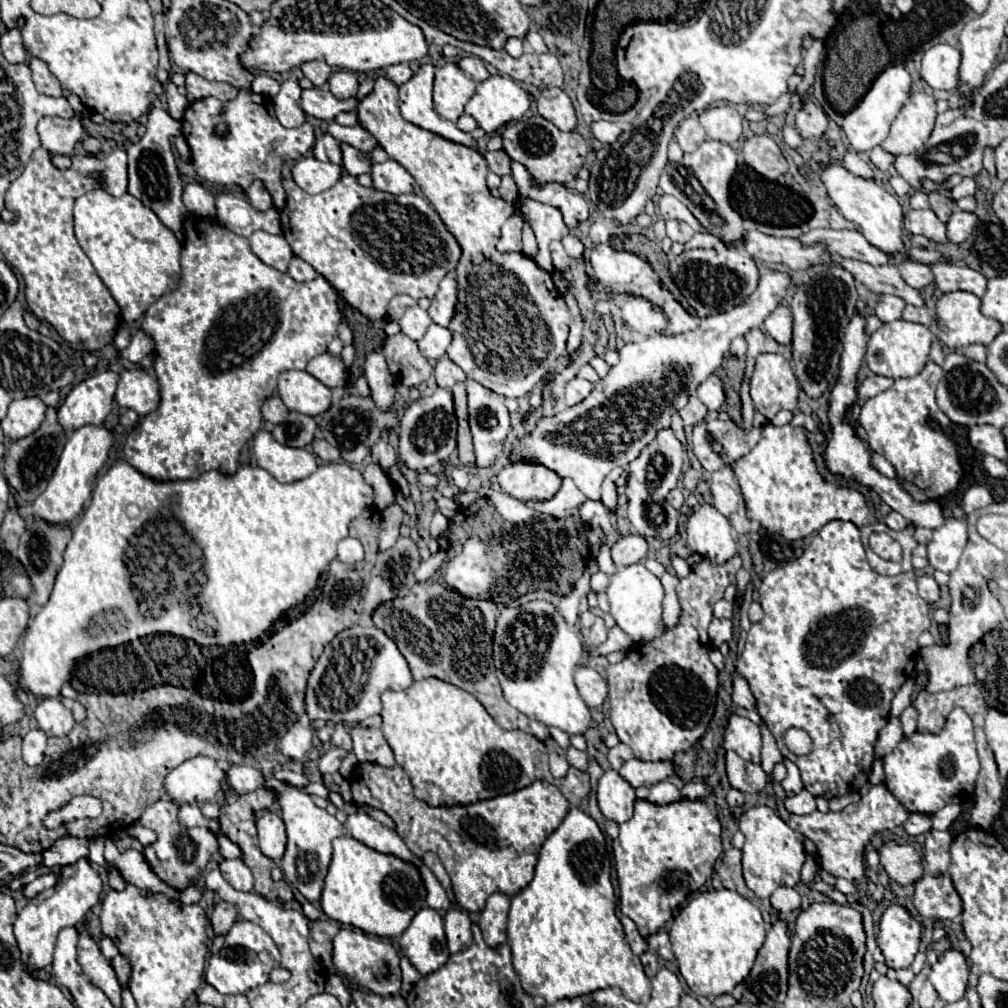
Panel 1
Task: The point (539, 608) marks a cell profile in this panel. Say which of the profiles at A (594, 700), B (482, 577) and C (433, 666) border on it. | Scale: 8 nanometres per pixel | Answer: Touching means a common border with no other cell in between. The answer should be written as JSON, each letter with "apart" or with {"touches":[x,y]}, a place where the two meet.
{"A":{"touches":[582,699]},"B":"apart","C":{"touches":[495,668]}}

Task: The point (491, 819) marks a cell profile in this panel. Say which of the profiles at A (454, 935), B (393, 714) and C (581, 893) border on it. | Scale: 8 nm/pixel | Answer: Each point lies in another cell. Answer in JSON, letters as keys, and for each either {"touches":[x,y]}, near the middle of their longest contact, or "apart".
{"A":{"touches":[462,908]},"B":{"touches":[483,799]},"C":{"touches":[538,855]}}

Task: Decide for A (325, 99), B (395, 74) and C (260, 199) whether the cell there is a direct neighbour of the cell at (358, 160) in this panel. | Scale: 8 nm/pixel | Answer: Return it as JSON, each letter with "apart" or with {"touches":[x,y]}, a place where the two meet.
{"A":"apart","B":"apart","C":"apart"}

